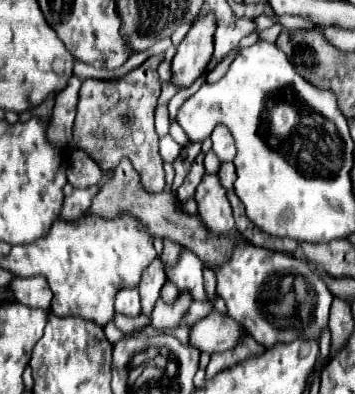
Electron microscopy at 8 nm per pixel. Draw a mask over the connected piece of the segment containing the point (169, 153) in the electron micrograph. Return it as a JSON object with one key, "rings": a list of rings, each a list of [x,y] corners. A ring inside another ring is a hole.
{"rings":[[[165,136],[159,140],[159,154],[164,163],[173,163],[181,153],[182,146],[177,144],[171,136]]]}

